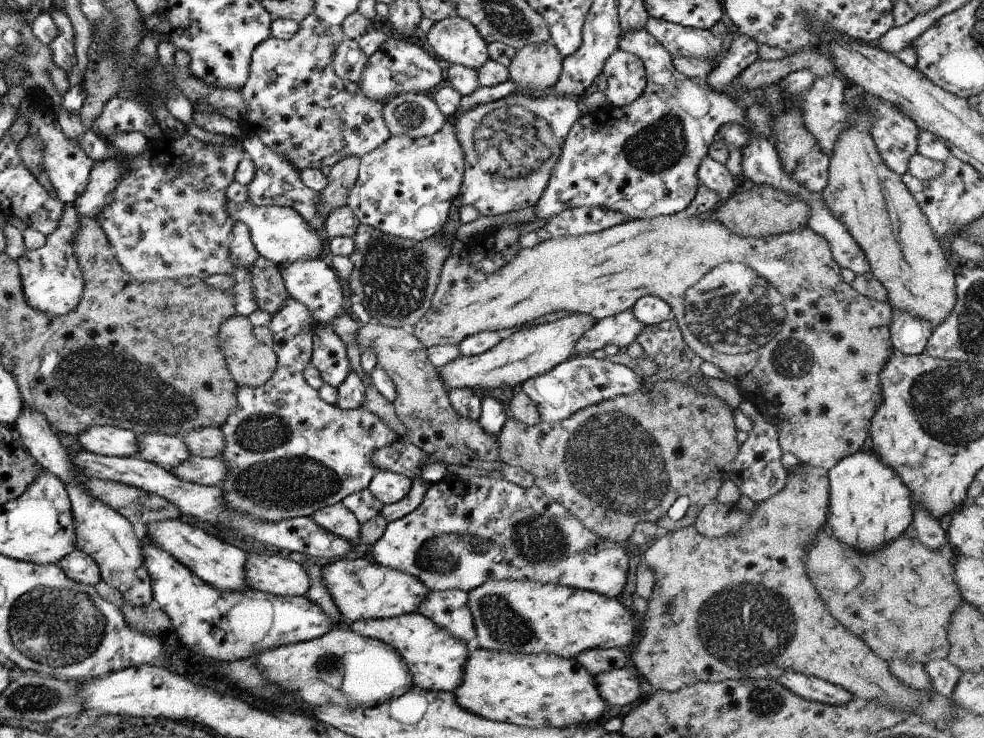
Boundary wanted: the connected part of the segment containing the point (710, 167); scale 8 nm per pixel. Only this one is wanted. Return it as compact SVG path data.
M709 155L703 158L698 170L698 178L700 178L701 185L716 192L723 202L731 198L740 181L732 175L732 172L726 169L724 164L716 162Z

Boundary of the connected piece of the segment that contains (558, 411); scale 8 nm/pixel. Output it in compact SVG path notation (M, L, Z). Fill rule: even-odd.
M575 354L553 370L528 378L520 387L531 402L534 402L542 421L553 424L566 420L588 406L596 406L600 402L632 394L643 382L636 372L619 363L609 362L607 359L597 360L592 355Z

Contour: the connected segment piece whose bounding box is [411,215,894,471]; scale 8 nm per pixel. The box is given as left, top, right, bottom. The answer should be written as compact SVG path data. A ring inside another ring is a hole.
M664 215L634 219L602 232L586 234L582 237L552 237L550 240L536 244L534 248L522 248L520 254L514 256L509 265L494 274L472 270L464 257L451 255L443 265L430 309L411 330L416 338L426 346L426 349L444 344L459 346L462 340L478 332L501 331L506 328L516 328L516 326L526 327L526 324L532 324L536 318L559 311L588 314L598 322L631 309L641 297L658 296L670 306L672 317L676 320L688 347L703 361L720 368L725 374L724 380L728 380L732 386L736 387L747 401L760 405L766 411L768 418L776 426L783 453L792 453L800 464L828 471L841 462L842 458L858 452L866 438L870 436L871 419L880 404L880 372L888 362L888 356L894 351L890 342L890 322L892 322L894 309L889 303L871 300L856 292L851 284L844 282L840 269L841 267L832 257L826 238L818 236L808 226L801 230L794 230L794 232L753 238L734 234L730 228L726 228L720 220L715 220L712 216L684 218L678 215Z

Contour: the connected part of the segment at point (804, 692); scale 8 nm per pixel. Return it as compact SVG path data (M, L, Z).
M786 670L776 680L793 694L821 704L842 706L855 698L838 685L821 680L816 676L805 676L794 670Z

